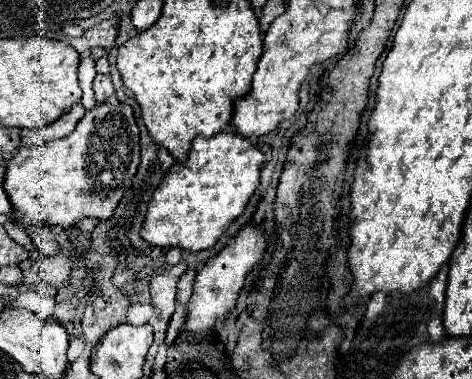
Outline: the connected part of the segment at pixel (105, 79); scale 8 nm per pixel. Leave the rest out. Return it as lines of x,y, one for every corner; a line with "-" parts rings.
96,74
96,78
94,78
94,92
96,92
96,102
98,104
106,102
114,94
110,74

